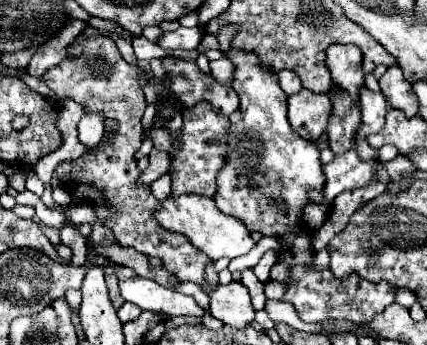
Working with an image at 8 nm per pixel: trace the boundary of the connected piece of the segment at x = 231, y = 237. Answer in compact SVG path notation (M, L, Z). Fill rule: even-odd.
M181 195L177 199L169 197L161 203L161 209L155 213L155 219L163 229L185 235L189 243L199 251L203 251L211 261L217 261L221 257L233 259L245 255L257 245L245 223L237 217L225 215L211 197L199 197L199 195Z

